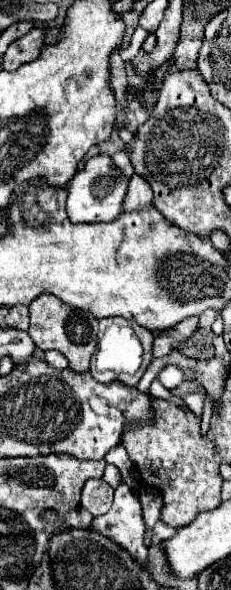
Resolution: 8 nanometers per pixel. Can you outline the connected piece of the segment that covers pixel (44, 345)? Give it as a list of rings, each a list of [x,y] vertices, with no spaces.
[[[42,294],[40,300],[34,300],[30,306],[30,338],[34,340],[34,344],[40,350],[60,350],[68,362],[70,368],[76,372],[84,372],[90,366],[90,358],[94,354],[96,348],[96,328],[98,328],[98,320],[84,310],[76,310],[70,308],[68,304],[64,304],[62,300],[58,300],[52,294]]]

